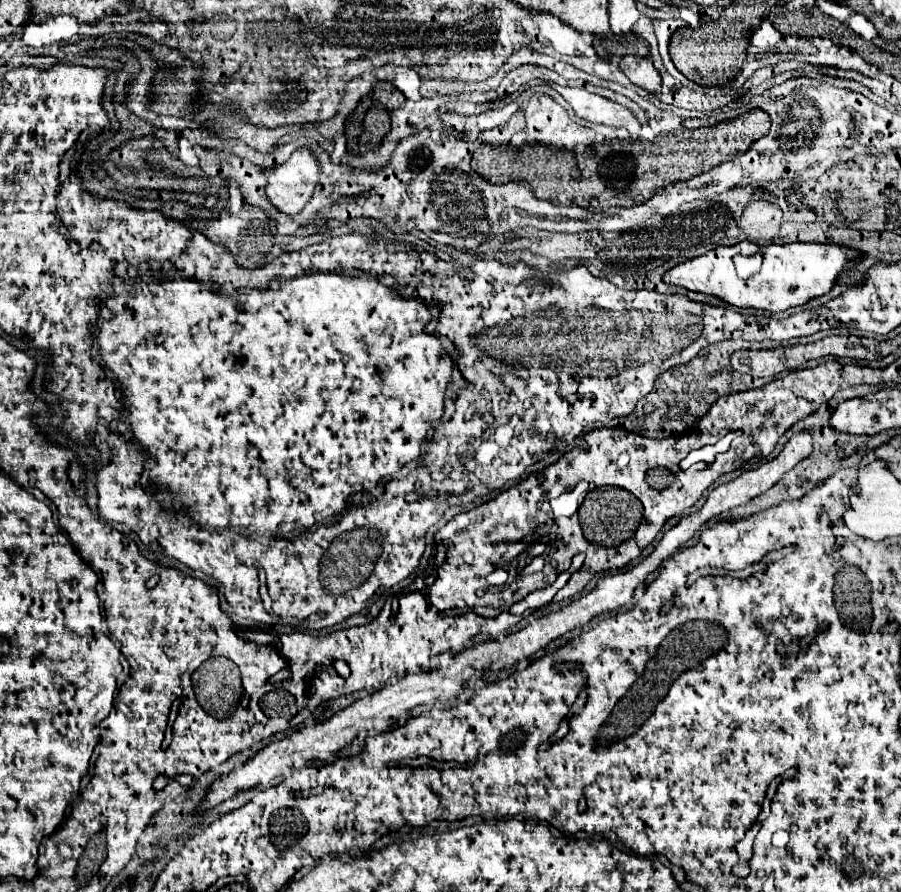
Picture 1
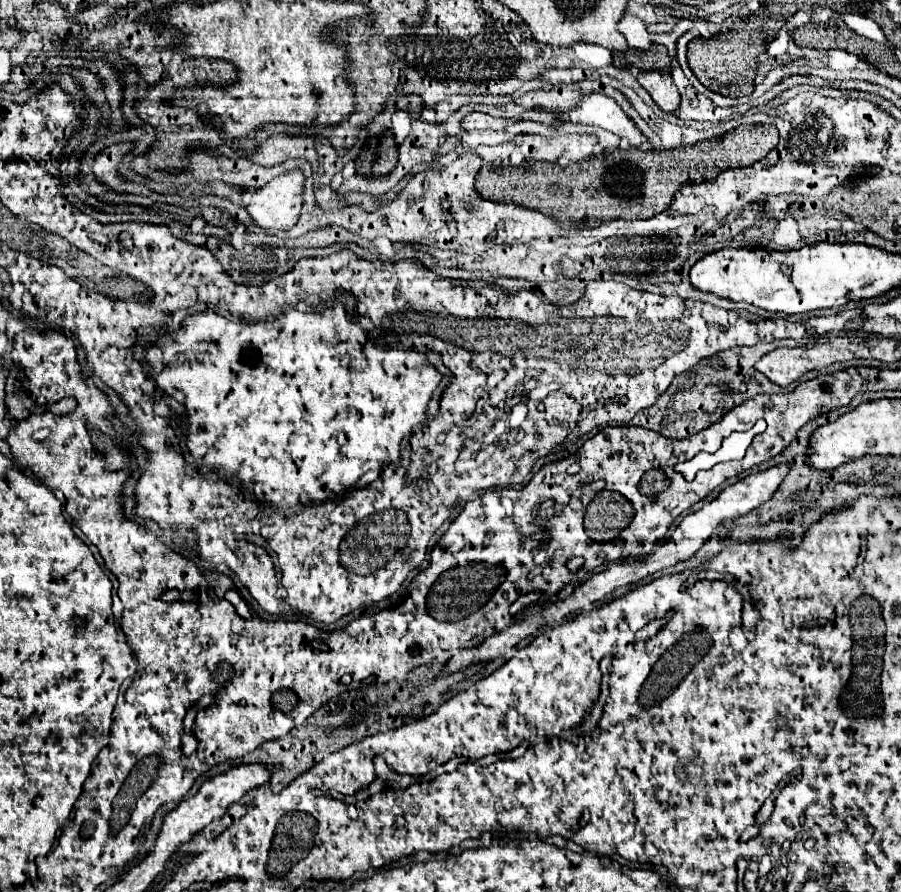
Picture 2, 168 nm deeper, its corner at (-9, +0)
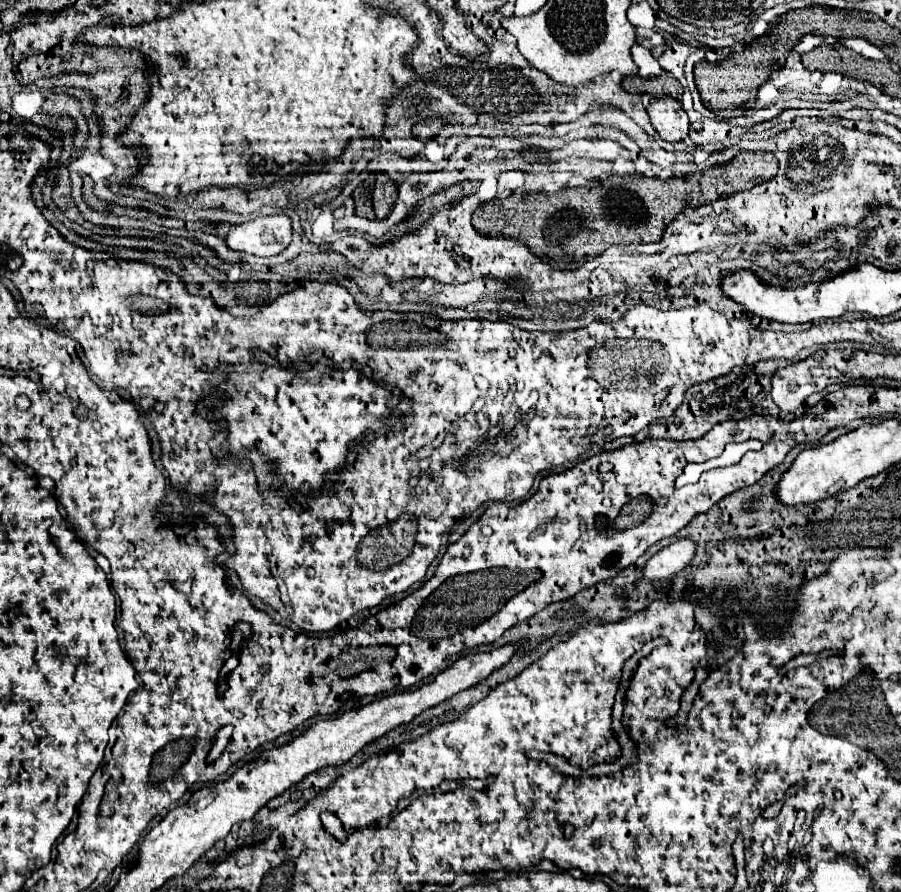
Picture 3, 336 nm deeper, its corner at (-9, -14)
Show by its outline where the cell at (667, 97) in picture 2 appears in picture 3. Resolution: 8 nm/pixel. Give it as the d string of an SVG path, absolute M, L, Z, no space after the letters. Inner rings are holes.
M660 97L652 99L646 107L654 129L666 141L682 141L688 135L688 115L684 113L682 105L674 97Z

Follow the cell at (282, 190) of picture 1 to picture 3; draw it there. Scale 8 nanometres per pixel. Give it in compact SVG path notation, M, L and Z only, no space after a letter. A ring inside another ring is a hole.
M288 215L256 217L252 221L234 225L226 235L228 247L234 251L248 251L260 257L278 255L292 241L292 221Z

